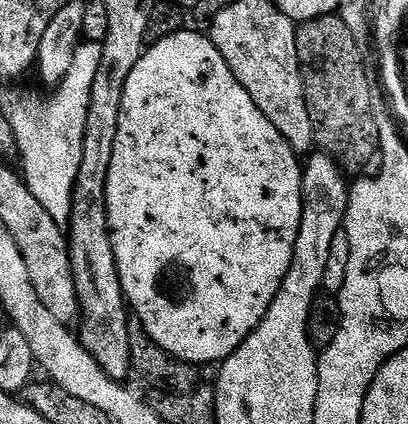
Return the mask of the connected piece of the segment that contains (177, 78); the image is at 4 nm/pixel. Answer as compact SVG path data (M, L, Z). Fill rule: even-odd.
M181 31L170 35L166 39L149 44L145 48L144 54L138 59L138 63L134 63L134 71L130 71L130 79L126 79L126 91L122 95L122 111L118 119L118 139L114 143L114 159L110 159L110 175L106 179L106 207L108 208L108 230L110 231L110 239L114 247L116 270L120 276L124 299L128 303L129 310L142 323L142 327L148 332L148 337L153 343L158 347L162 347L162 351L166 351L170 356L176 357L180 361L186 361L190 365L205 367L204 365L210 364L211 361L216 361L215 363L224 362L259 327L266 315L266 311L270 311L270 303L274 303L274 299L286 279L286 271L290 271L290 263L294 259L294 247L296 246L298 231L302 223L302 215L304 214L304 174L302 172L301 158L292 150L290 143L286 143L286 139L282 139L278 127L274 127L274 123L270 123L270 119L266 119L266 115L262 115L262 111L258 111L258 103L254 103L254 99L250 99L246 87L242 87L242 83L238 83L234 71L230 71L226 59L218 51L218 47L214 47L211 36L204 34L203 37L200 33L188 32ZM171 269L185 269L188 272L189 289L185 297L171 297L164 290L164 276Z

